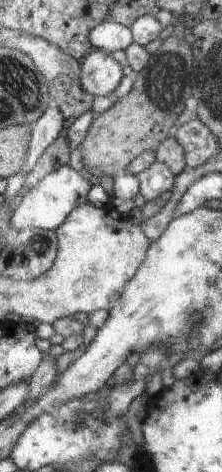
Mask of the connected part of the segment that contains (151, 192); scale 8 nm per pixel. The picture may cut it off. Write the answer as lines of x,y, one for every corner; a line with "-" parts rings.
156,161
148,169
142,170
137,176
140,194
146,200
155,200
163,192
174,188
174,174
163,163

